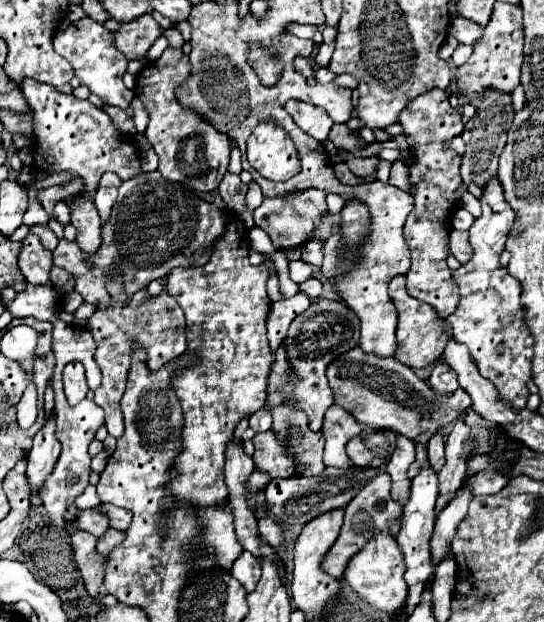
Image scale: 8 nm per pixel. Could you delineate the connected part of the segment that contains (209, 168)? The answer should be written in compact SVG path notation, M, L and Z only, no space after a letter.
M167 48L159 60L151 66L145 66L137 74L135 96L141 100L149 114L149 124L145 136L149 144L155 148L159 156L159 172L165 180L185 182L195 190L211 192L219 186L221 178L227 172L229 164L229 138L219 132L205 116L201 116L195 108L181 106L175 98L177 88L191 76L191 62L189 58L175 48Z

